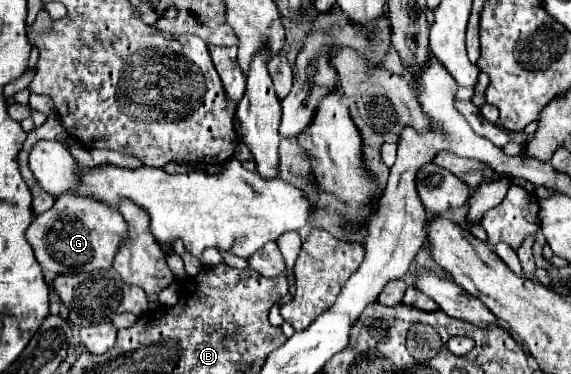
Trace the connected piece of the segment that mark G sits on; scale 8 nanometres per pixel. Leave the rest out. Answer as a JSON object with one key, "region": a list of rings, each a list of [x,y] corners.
{"region":[[[58,196],[54,206],[36,216],[26,232],[30,246],[36,252],[40,266],[52,274],[74,274],[80,272],[84,264],[90,264],[94,270],[108,270],[114,264],[114,258],[128,236],[128,224],[122,214],[96,204],[96,200],[82,196]]]}

